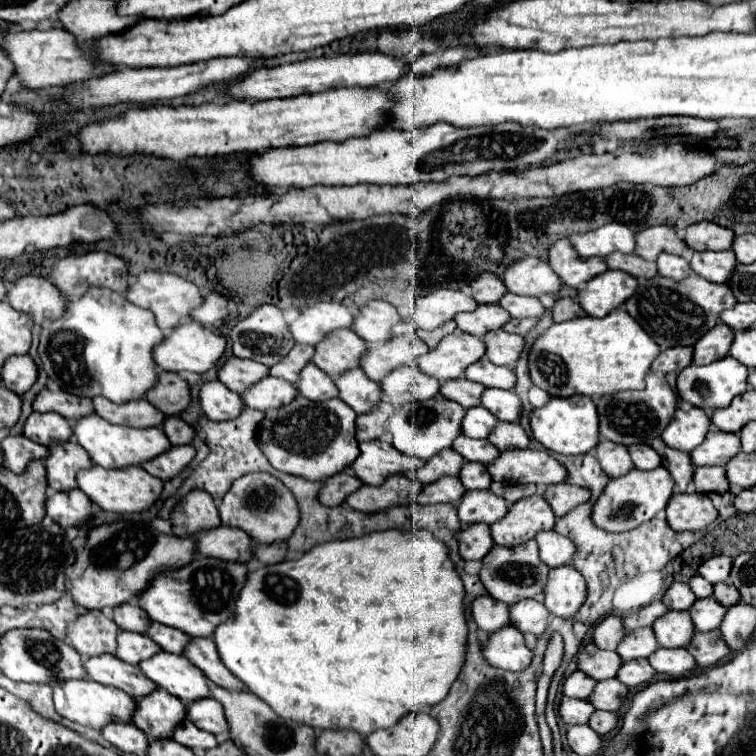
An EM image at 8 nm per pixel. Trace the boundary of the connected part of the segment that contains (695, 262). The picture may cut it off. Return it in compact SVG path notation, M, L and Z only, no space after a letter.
M699 251L691 257L691 269L713 283L727 283L731 271L735 271L737 259L735 253L729 251Z

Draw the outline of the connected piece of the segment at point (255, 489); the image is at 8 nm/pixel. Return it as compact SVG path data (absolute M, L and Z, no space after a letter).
M251 473L239 477L219 505L219 515L223 525L239 527L255 543L275 543L291 537L299 523L299 505L291 491L271 473Z

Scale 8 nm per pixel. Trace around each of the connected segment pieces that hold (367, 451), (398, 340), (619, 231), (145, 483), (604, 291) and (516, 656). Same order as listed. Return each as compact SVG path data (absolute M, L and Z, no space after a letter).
M383 439L361 443L361 455L355 459L351 469L365 485L381 485L389 475L417 471L423 467L423 459L403 455Z
M411 331L401 337L393 337L387 343L373 345L361 359L361 369L367 373L367 377L381 383L383 375L389 375L393 369L425 355L427 351L429 347L417 337L415 331Z
M607 223L597 231L573 233L573 247L583 257L607 257L609 253L633 253L635 251L635 231L623 223Z
M93 465L91 469L77 473L77 483L83 493L89 495L93 503L97 503L103 511L113 513L141 513L153 507L153 503L163 493L163 481L143 471L143 467L127 467L127 469L105 469Z
M605 271L579 287L579 305L591 317L605 317L615 307L623 305L635 291L637 279L623 271Z
M505 627L491 635L483 647L483 655L493 667L505 671L523 671L533 659L533 651L527 649L523 635L515 627Z

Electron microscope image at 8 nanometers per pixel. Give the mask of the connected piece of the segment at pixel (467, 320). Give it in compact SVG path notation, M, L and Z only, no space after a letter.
M479 305L475 311L459 313L455 317L457 327L475 337L483 337L487 335L487 331L501 329L503 323L507 323L509 319L511 315L507 315L507 311L503 311L503 307L499 305Z

